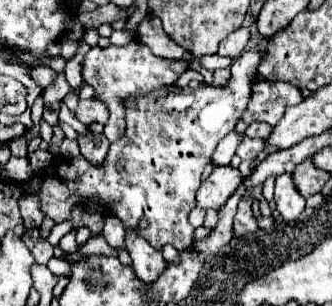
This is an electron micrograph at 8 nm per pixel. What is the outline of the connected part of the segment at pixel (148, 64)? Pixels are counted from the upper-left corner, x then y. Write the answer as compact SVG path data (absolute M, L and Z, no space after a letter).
M132 40L128 46L122 46L122 48L116 48L116 46L90 48L90 52L84 56L84 62L82 62L82 80L94 88L96 96L110 110L110 120L104 126L106 138L114 142L124 132L122 100L126 100L126 96L142 96L142 92L154 92L154 88L174 84L180 78L180 74L184 74L186 70L188 70L186 62L176 62L176 60L170 62L170 60L158 58L140 40Z

